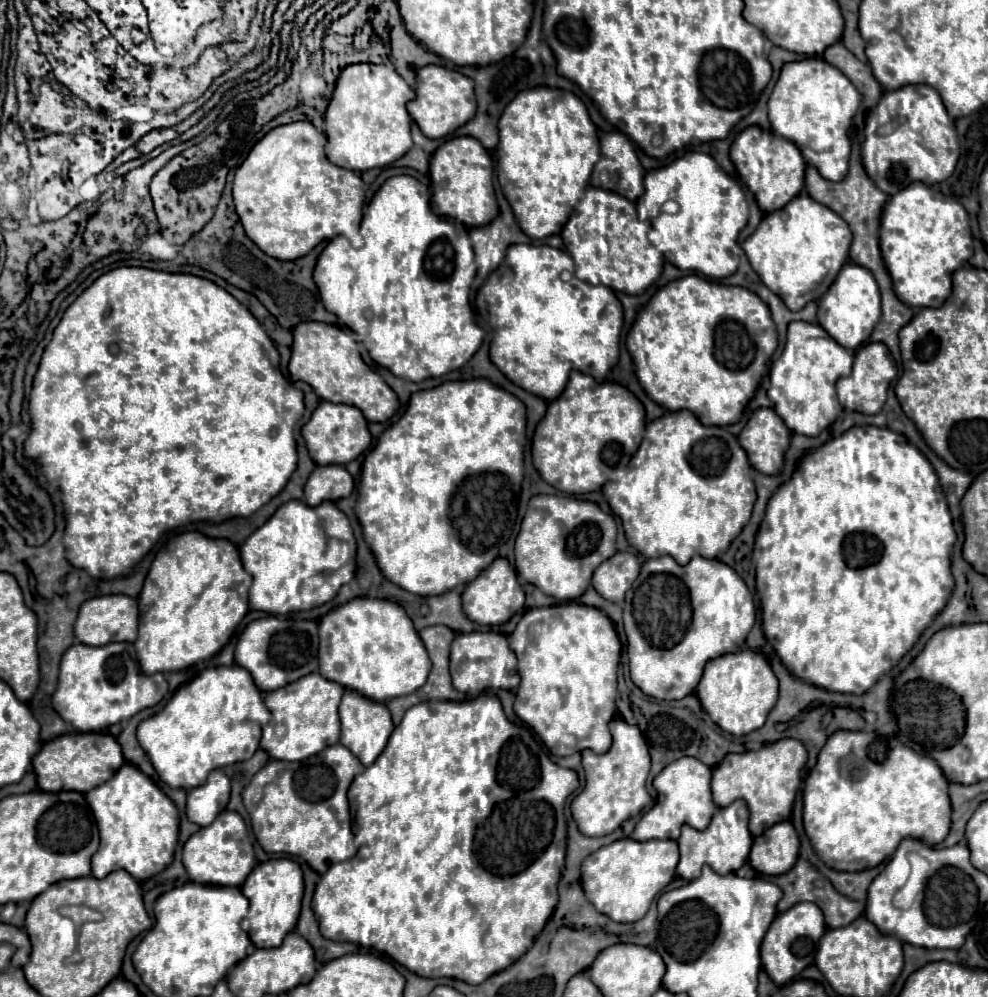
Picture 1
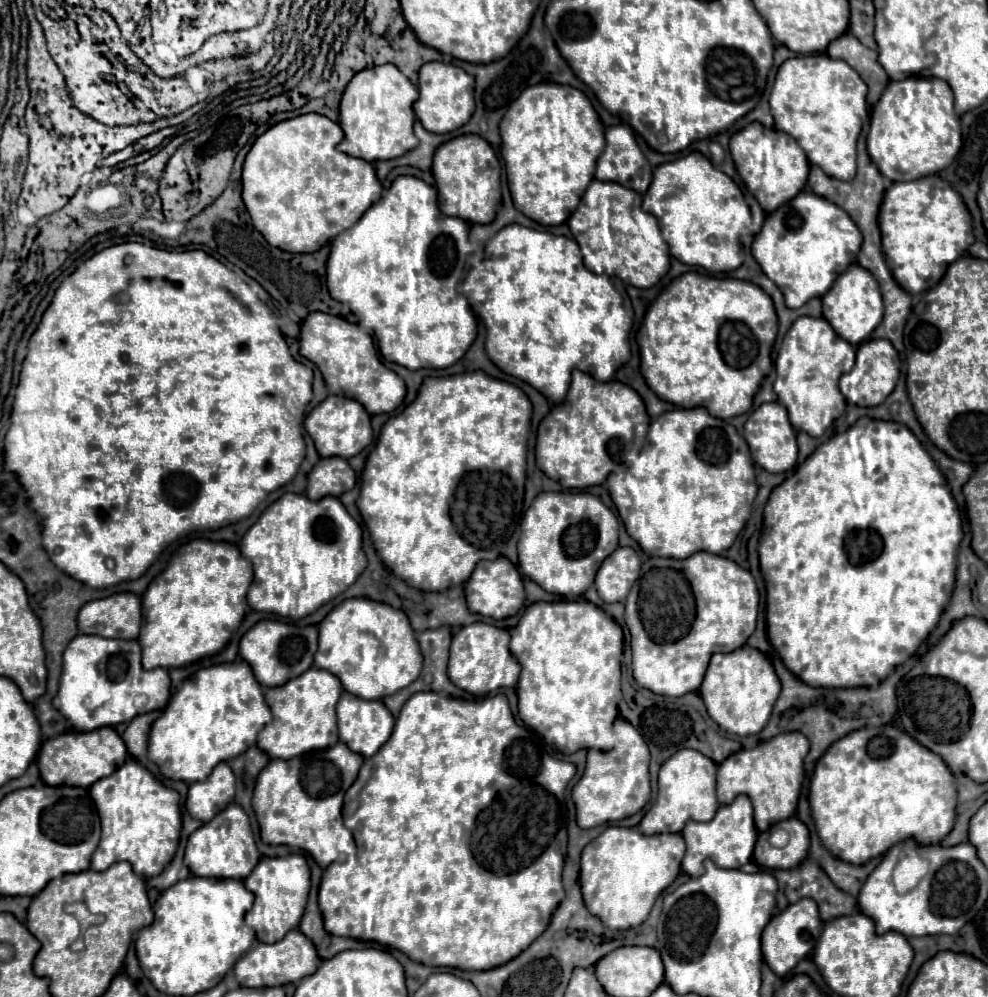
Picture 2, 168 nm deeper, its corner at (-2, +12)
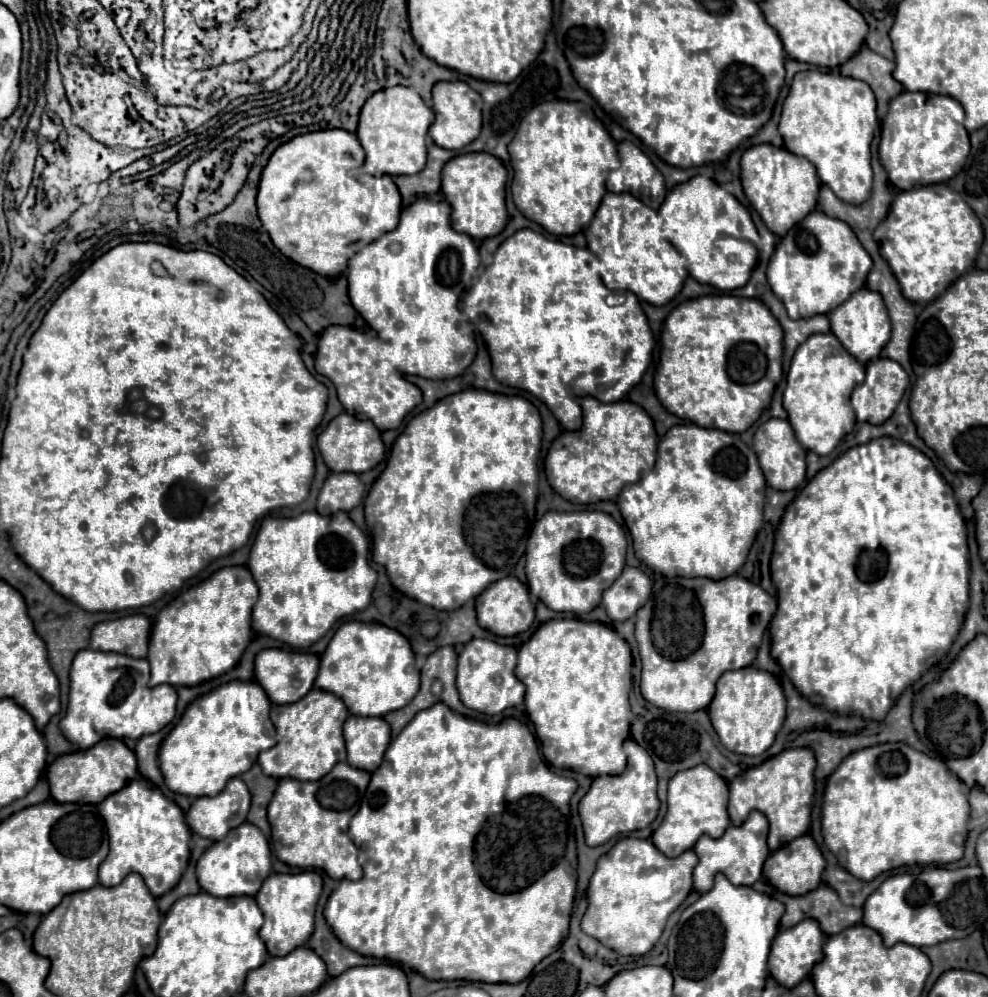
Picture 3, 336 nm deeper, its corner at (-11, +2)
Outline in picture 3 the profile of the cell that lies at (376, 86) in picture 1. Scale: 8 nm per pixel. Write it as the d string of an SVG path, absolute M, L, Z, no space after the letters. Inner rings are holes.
M393 86L369 96L369 100L361 108L357 128L357 138L365 150L365 162L361 170L373 176L399 176L421 172L427 160L425 136L433 118L433 110L421 100L421 96L413 88Z

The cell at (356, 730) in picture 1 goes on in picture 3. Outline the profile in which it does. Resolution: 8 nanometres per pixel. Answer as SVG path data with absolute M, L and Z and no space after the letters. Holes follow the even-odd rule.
M349 716L343 726L347 762L353 768L375 772L391 742L391 726L383 718Z

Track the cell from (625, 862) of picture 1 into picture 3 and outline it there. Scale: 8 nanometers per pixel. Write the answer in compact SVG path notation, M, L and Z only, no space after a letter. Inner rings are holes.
M621 838L607 854L603 854L597 862L597 870L591 876L589 888L587 888L587 900L589 908L581 920L583 932L589 936L595 936L601 940L607 948L619 952L619 954L645 954L653 948L653 944L659 940L665 922L669 914L687 898L687 894L693 888L691 872L697 864L697 856L693 850L685 850L677 858L667 858L663 852L659 852L651 840L641 838Z

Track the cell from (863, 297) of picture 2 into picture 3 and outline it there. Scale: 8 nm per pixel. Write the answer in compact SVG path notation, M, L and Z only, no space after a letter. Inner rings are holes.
M867 286L857 290L849 300L845 300L845 304L829 312L829 320L831 320L831 332L841 340L841 344L849 350L849 354L853 354L861 364L867 364L869 360L879 356L879 352L883 350L883 346L891 336L891 320L881 300L881 294L873 292Z

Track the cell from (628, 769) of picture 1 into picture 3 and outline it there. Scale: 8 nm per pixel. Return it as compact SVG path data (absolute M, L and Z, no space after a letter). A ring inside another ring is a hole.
M631 738L625 740L623 748L627 752L625 772L617 776L597 776L589 792L579 802L579 816L583 822L587 846L599 846L617 834L647 828L657 818L661 802L657 798L657 776L653 760L645 748L641 748Z

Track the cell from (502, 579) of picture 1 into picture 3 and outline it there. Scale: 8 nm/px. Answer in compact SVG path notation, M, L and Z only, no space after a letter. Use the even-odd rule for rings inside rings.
M507 576L497 580L497 584L491 584L477 596L475 600L477 606L477 622L481 628L491 630L497 636L515 636L519 632L525 632L535 618L535 606L529 600L529 590L525 584L521 584L515 576Z

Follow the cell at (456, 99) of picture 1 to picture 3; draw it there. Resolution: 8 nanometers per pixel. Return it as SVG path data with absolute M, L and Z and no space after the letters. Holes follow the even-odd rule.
M437 82L433 86L435 122L429 128L433 142L447 150L459 150L473 142L481 132L481 96L467 82Z

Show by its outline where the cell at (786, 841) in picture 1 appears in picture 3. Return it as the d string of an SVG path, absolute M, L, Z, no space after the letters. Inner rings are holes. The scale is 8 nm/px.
M805 834L805 836L799 836L797 840L786 844L785 848L773 852L765 860L763 874L777 890L781 890L785 894L791 894L791 896L801 896L801 894L811 892L813 888L817 888L821 884L823 868L825 868L825 858L821 854L821 850L817 848L815 840L809 834Z

